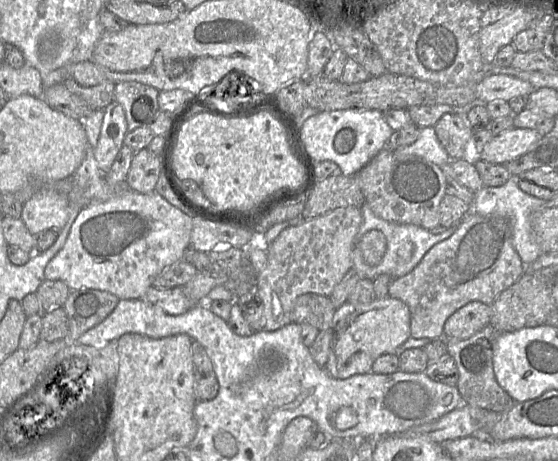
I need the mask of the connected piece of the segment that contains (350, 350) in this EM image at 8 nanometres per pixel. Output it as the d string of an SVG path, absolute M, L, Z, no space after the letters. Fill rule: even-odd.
M389 295L376 298L370 303L354 304L348 300L335 310L330 325L333 339L324 368L338 379L371 372L379 356L400 352L401 346L411 337L410 322L408 306Z

